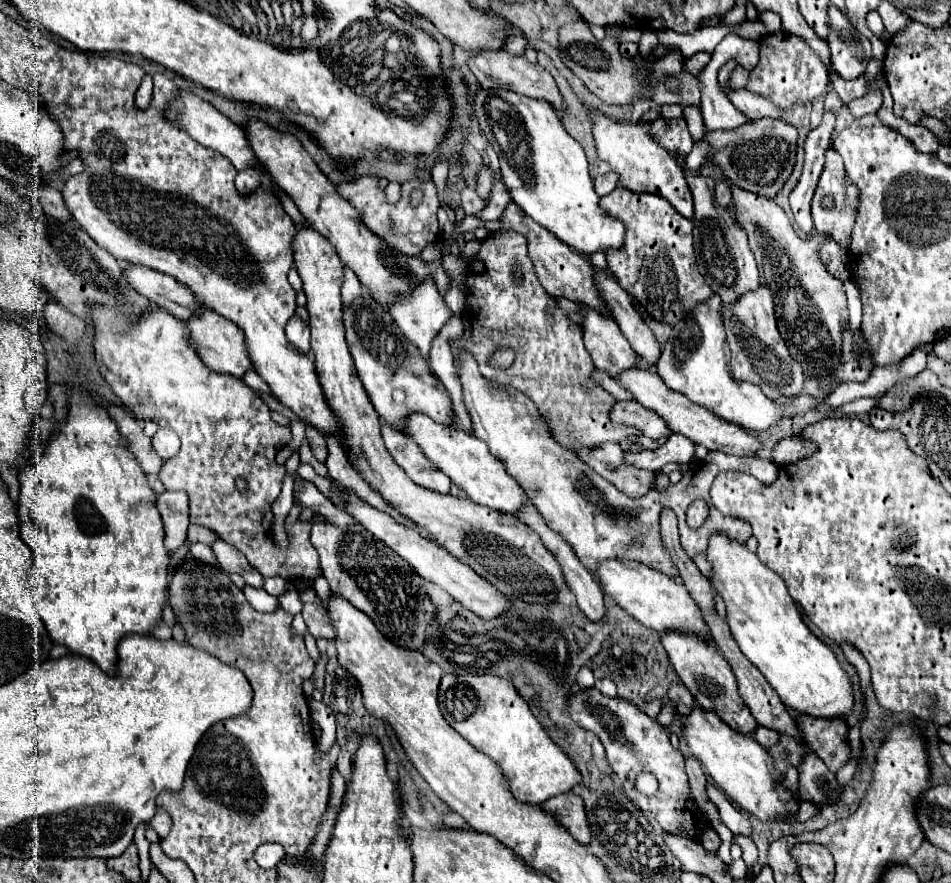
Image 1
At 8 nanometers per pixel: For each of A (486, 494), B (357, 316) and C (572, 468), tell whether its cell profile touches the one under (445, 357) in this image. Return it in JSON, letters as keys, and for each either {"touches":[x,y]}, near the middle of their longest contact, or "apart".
{"A":{"touches":[465,431]},"B":{"touches":[444,387]},"C":{"touches":[463,400]}}

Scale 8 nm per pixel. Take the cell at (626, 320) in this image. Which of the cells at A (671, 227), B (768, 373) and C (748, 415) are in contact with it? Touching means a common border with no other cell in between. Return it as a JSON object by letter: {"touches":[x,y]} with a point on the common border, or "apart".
{"A":{"touches":[624,289]},"B":"apart","C":{"touches":[659,359]}}

